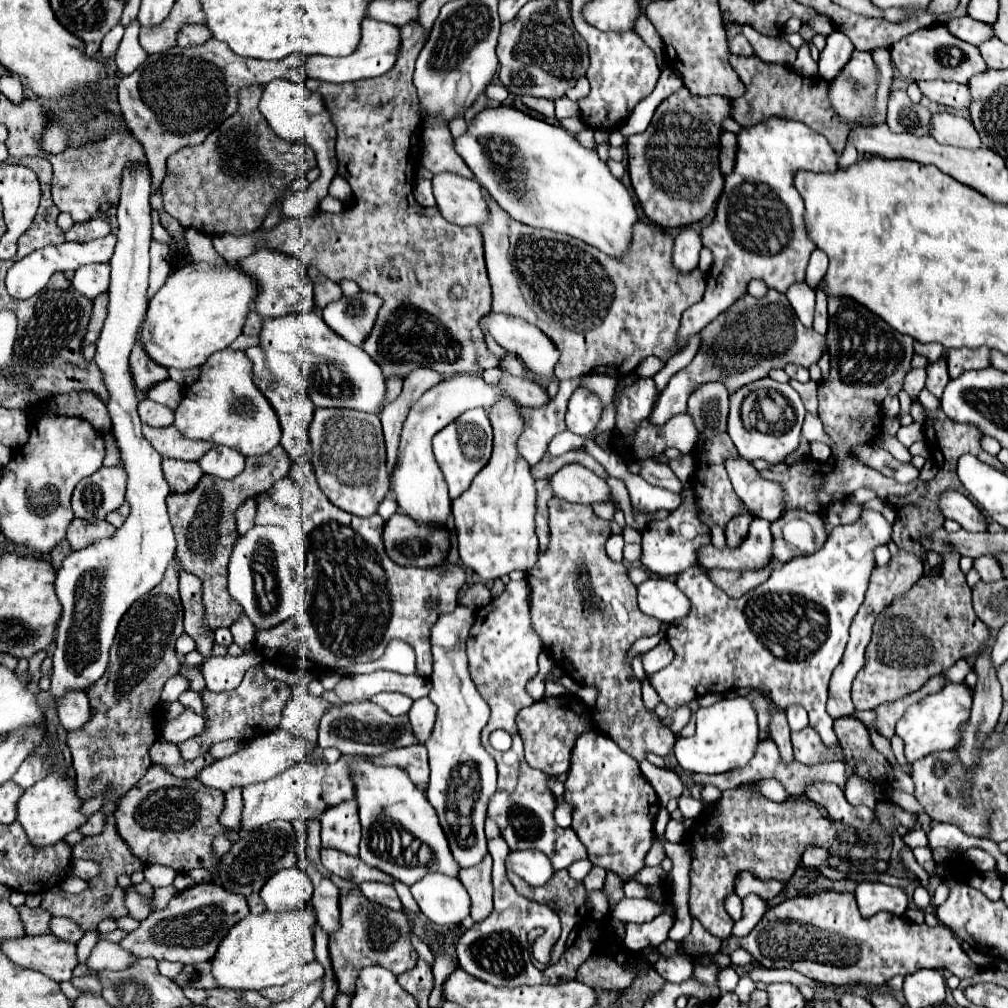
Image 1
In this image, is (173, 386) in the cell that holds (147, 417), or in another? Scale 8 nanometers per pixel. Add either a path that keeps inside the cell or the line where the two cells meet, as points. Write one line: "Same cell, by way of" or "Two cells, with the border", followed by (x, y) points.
Two cells, with the border (147, 396), (149, 399), (152, 399), (157, 403), (161, 403), (161, 405), (168, 407), (169, 409), (171, 409), (171, 411), (174, 412)

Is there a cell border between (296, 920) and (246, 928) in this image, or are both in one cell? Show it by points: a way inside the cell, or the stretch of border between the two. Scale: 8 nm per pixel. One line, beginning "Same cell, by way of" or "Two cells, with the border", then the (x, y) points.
Same cell, by way of (285, 921), (275, 931), (252, 922)

